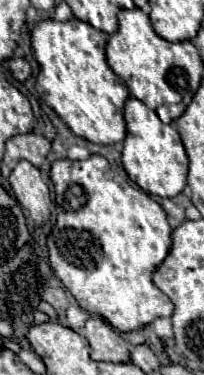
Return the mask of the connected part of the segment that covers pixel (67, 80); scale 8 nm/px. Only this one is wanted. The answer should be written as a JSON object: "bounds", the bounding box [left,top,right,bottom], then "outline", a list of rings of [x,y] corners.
{"bounds":[32,17,128,145],"outline":[[[72,17],[64,23],[44,19],[32,29],[32,49],[40,65],[38,95],[66,121],[66,125],[92,143],[112,145],[126,137],[124,101],[128,89],[106,63],[106,33]]]}

